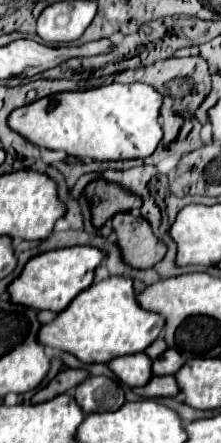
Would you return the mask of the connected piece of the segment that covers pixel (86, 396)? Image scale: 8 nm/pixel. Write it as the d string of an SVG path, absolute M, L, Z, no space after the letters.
M88 377L76 387L74 397L86 413L116 411L122 403L126 403L122 385L108 377Z

